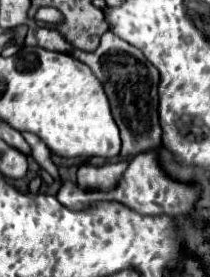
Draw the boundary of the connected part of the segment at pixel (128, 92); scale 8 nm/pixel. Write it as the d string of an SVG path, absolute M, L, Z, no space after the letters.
M36 27L36 43L44 49L58 51L58 53L72 53L78 61L86 63L92 73L100 79L104 85L104 91L110 99L112 115L116 119L116 125L120 129L122 137L122 151L120 155L136 155L140 151L152 149L160 145L160 125L158 125L158 69L146 61L140 49L132 47L124 39L116 37L112 31L106 31L102 35L100 47L92 53L74 49L66 39L56 39L56 29L44 29Z

